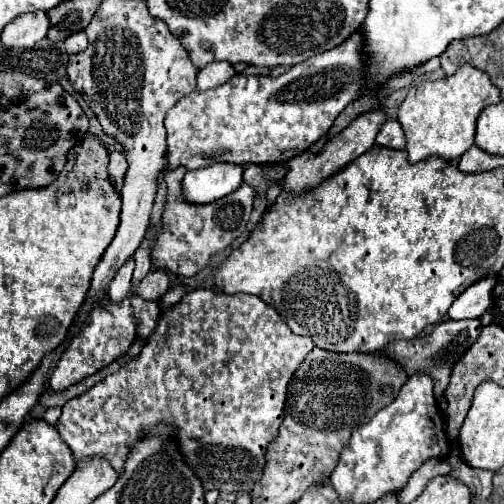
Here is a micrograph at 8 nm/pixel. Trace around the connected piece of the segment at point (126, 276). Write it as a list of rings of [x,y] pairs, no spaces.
[[[130,259],[114,277],[110,289],[108,289],[108,297],[112,303],[120,303],[128,297],[130,291],[130,279],[132,279],[132,271],[134,271],[134,259]]]

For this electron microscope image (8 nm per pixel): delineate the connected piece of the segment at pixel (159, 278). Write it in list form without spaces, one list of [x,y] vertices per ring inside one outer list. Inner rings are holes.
[[[156,269],[154,273],[148,273],[144,277],[142,285],[138,287],[138,293],[144,299],[152,299],[152,301],[158,301],[166,291],[168,291],[168,279],[164,279],[164,271],[162,269]]]

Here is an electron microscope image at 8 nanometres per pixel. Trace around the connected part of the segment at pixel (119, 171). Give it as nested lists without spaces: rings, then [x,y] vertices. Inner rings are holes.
[[[120,151],[110,153],[108,171],[110,171],[110,183],[114,185],[116,191],[120,191],[122,185],[124,185],[124,175],[126,175],[126,171],[128,171],[128,161],[124,159],[124,155],[122,155]]]

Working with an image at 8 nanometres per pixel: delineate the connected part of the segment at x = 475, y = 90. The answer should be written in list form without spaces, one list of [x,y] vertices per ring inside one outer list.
[[[466,63],[450,77],[438,81],[420,81],[410,87],[406,101],[400,105],[398,121],[406,133],[406,153],[408,161],[416,163],[424,157],[438,155],[444,159],[456,159],[468,147],[474,145],[476,121],[484,107],[502,101],[500,89],[490,83],[484,71]]]

